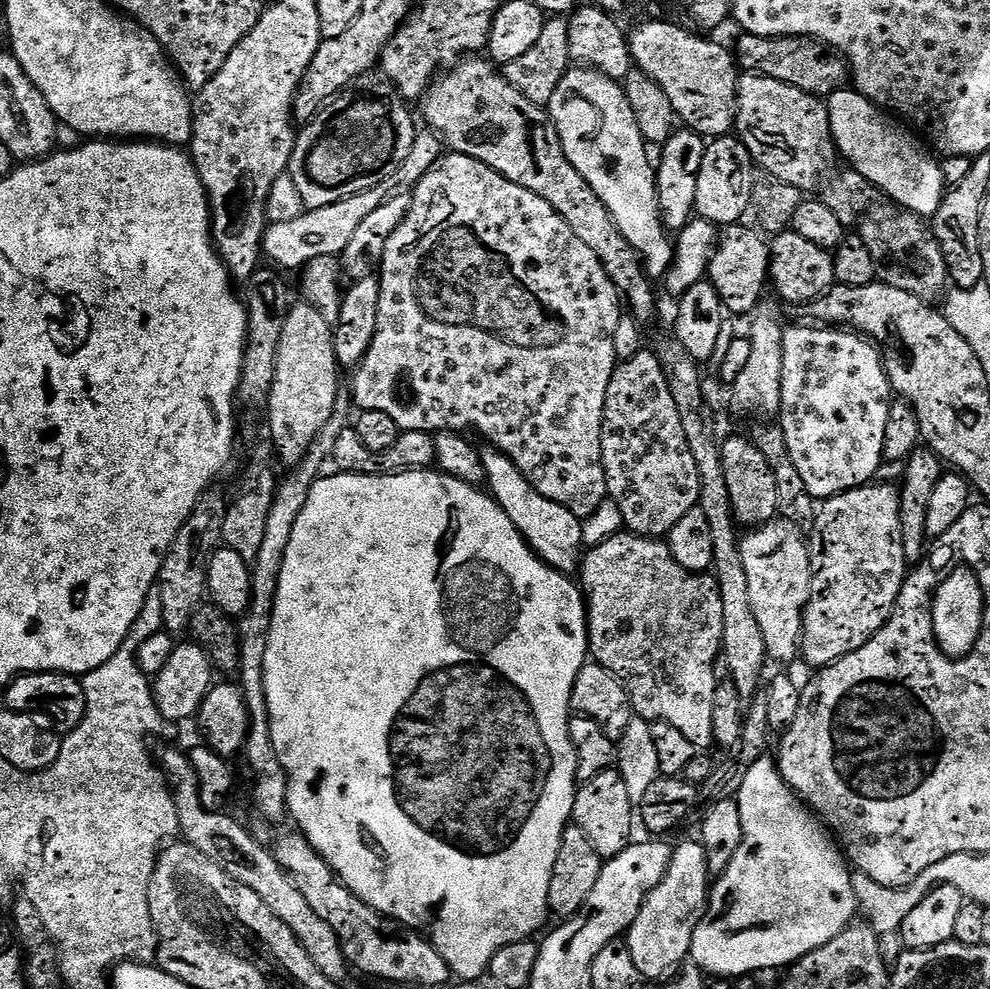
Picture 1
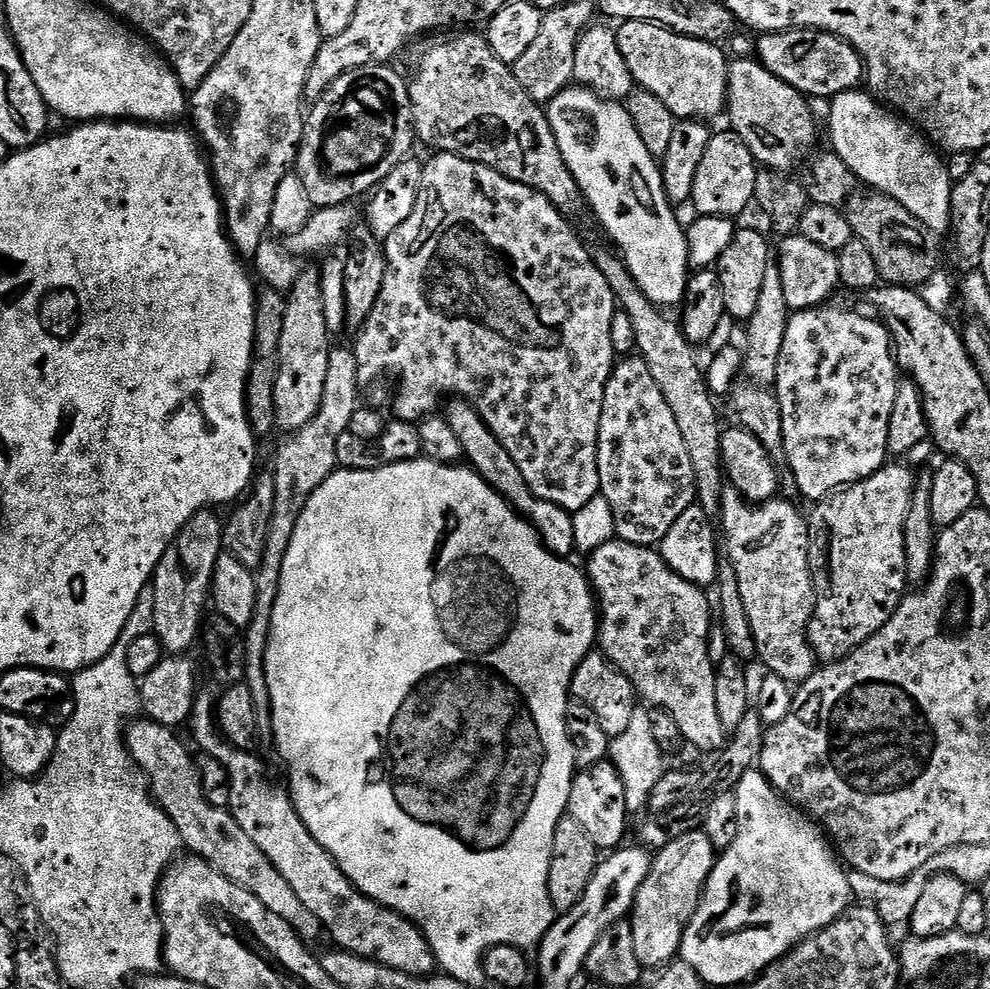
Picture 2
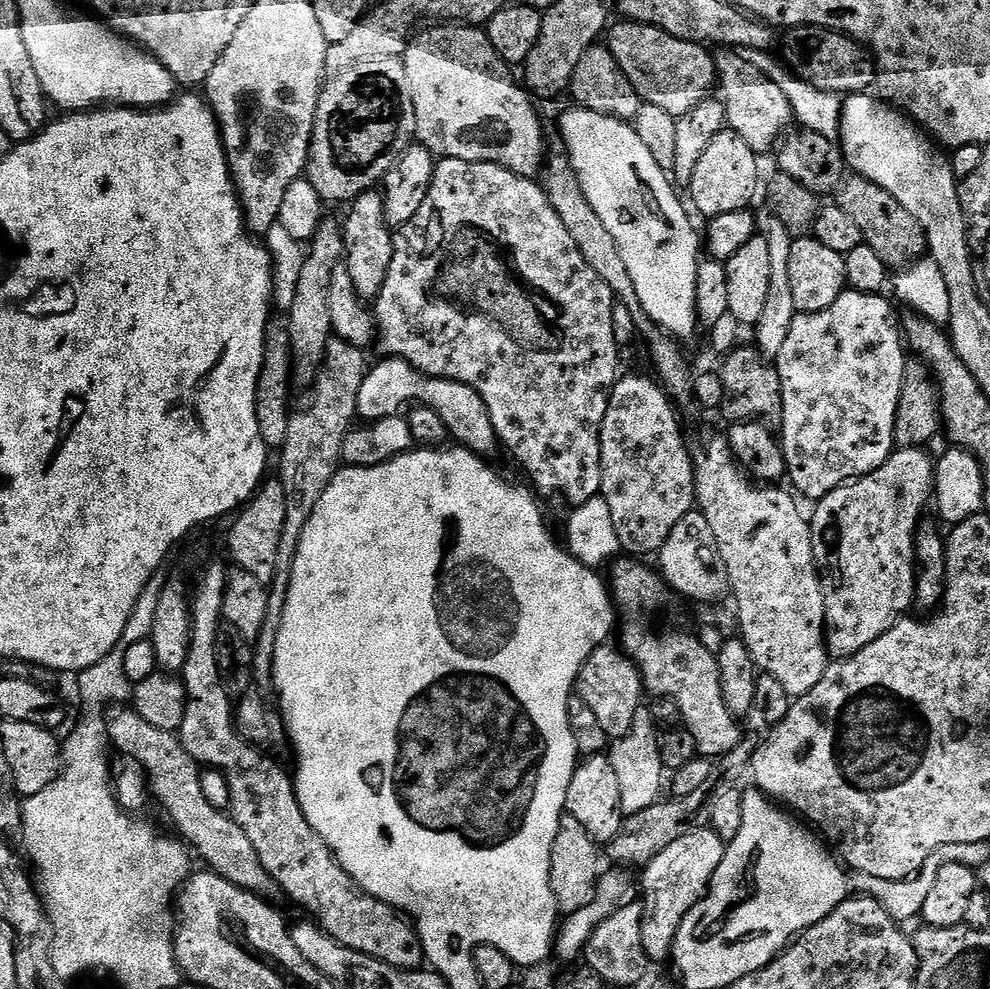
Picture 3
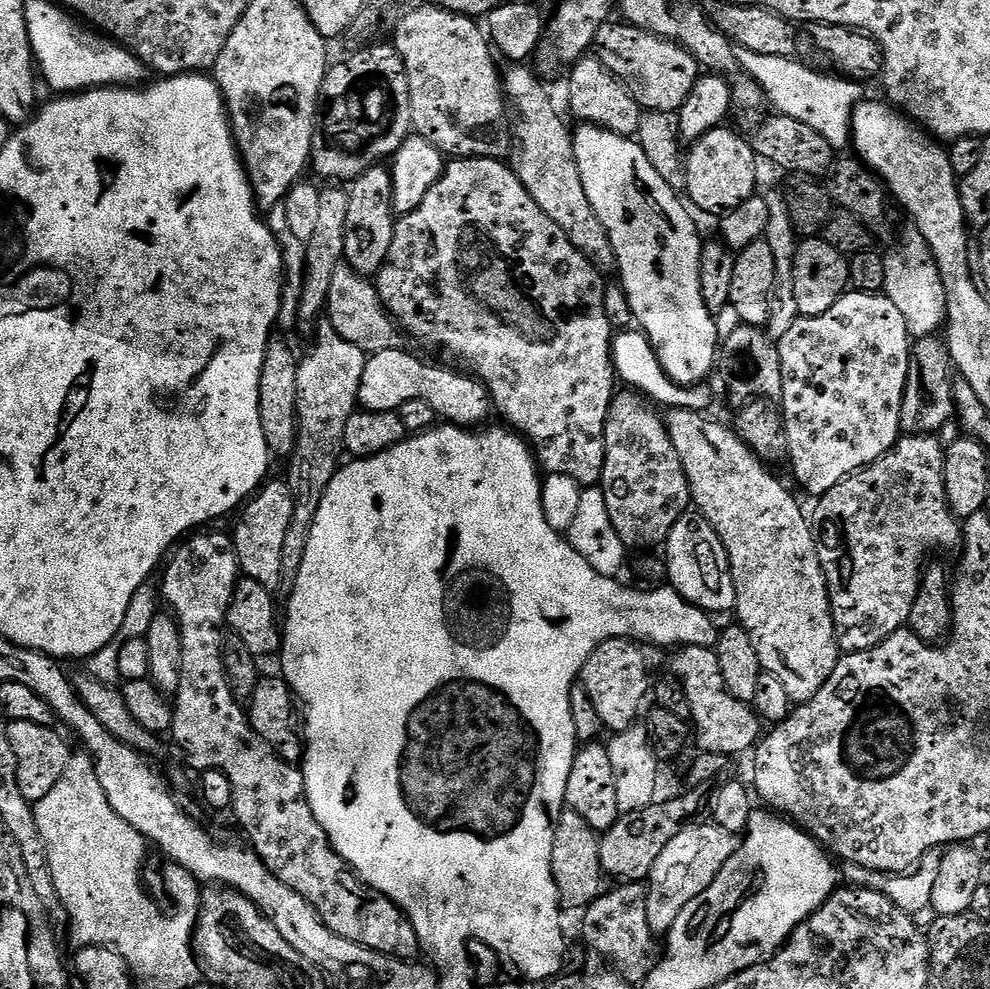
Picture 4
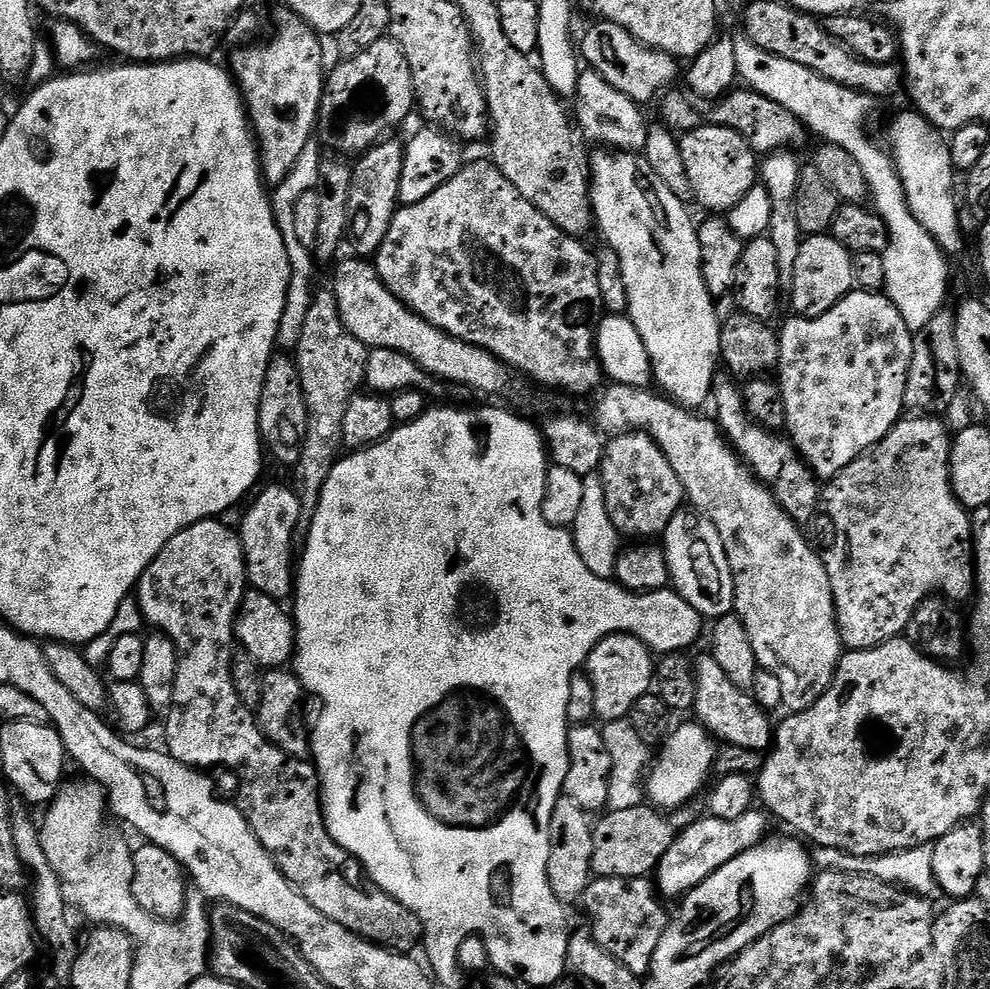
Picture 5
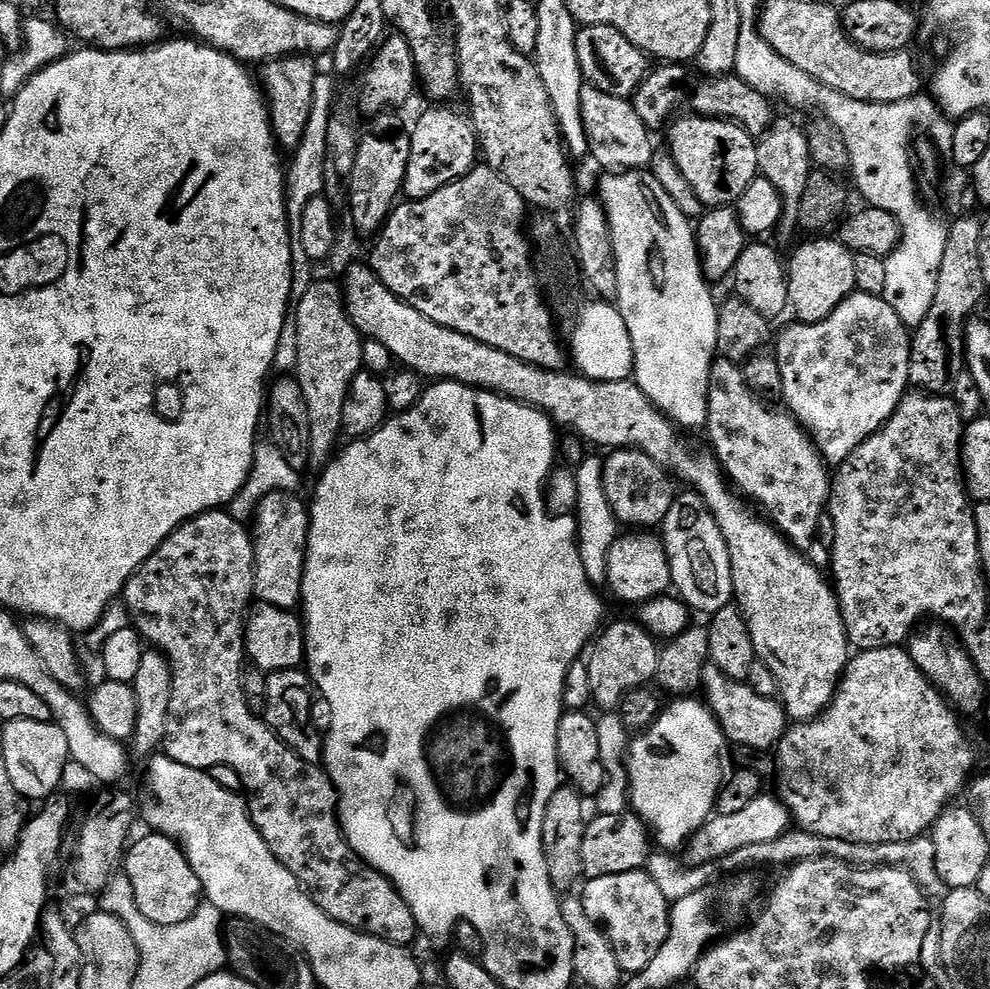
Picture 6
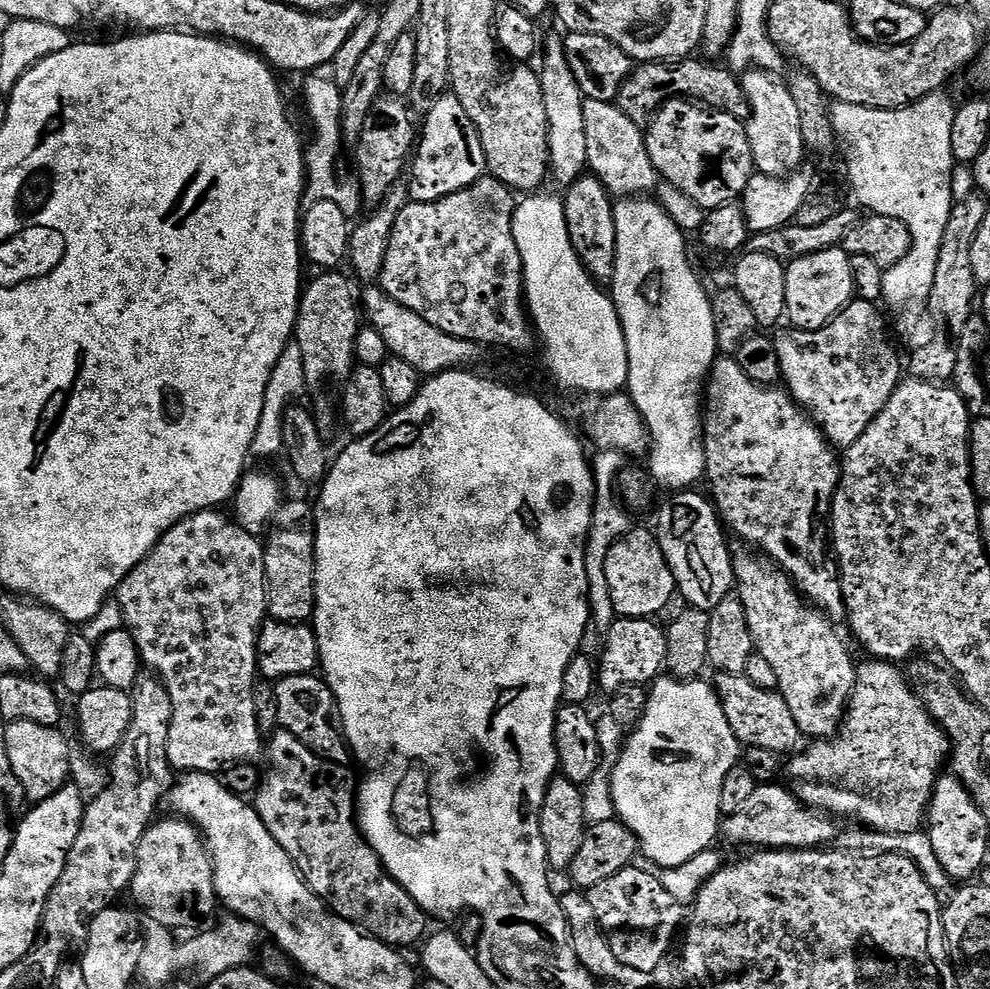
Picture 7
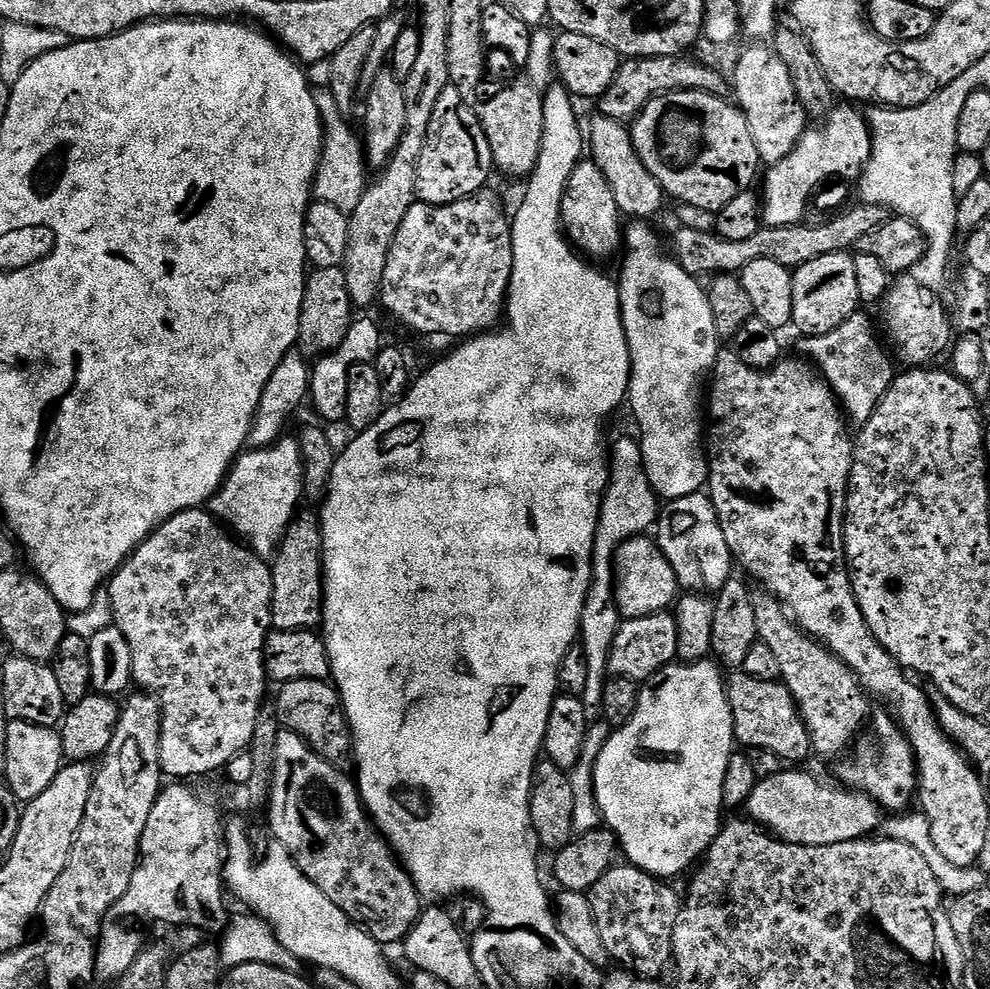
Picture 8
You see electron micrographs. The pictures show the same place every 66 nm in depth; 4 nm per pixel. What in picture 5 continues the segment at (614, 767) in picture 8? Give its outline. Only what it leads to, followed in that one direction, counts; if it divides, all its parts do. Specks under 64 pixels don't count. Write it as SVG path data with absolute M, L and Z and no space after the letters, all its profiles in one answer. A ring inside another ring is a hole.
M699 723L684 724L681 728L673 727L669 731L666 739L663 741L660 753L655 753L654 763L651 765L650 771L646 776L646 796L656 808L660 810L673 810L678 806L687 805L688 800L692 799L704 786L708 776L711 777L713 768L715 767L718 748L715 748L716 742L708 732L704 731Z

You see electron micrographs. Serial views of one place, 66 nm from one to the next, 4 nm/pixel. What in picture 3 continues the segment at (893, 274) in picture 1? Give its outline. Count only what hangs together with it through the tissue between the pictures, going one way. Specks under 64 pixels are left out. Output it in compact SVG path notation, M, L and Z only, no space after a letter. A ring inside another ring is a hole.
M849 175L837 188L834 203L849 214L858 228L862 230L864 243L877 253L878 258L882 259L888 269L902 270L927 253L927 240L921 224L888 191L882 190L880 186L867 180L865 176Z

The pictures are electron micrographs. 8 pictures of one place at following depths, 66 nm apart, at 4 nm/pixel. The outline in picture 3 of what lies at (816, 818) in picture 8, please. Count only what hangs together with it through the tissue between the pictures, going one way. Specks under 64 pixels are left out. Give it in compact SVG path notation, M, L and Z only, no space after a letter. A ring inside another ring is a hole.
M696 826L692 832L667 846L666 850L654 857L643 869L642 946L646 946L649 961L667 961L671 957L678 926L682 926L682 918L686 918L688 911L704 899L708 883L722 862L725 847L726 841L712 831L711 827Z

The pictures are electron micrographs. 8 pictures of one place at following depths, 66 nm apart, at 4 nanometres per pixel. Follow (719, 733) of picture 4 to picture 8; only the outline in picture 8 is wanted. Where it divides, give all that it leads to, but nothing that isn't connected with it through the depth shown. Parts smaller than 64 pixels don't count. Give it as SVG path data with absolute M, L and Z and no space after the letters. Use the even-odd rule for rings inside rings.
M736 670L727 677L726 687L737 745L745 749L771 750L772 753L778 754L781 762L804 760L813 755L808 728L800 717L790 690L780 680L762 682L762 678L750 678L750 674Z

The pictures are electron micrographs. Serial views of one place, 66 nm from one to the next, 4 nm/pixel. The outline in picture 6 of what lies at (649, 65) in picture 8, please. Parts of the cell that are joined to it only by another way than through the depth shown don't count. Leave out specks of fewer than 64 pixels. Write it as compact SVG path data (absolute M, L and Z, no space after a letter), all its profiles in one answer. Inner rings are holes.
M664 62L653 67L630 99L638 118L642 118L644 125L653 134L659 133L660 127L663 129L669 121L679 117L683 112L739 124L753 138L763 136L774 123L771 106L773 103L769 97L746 86L746 82L739 80L735 74L713 78L680 62Z

